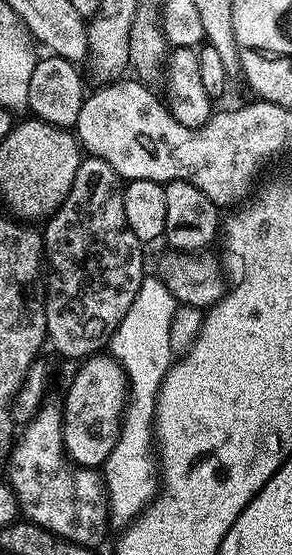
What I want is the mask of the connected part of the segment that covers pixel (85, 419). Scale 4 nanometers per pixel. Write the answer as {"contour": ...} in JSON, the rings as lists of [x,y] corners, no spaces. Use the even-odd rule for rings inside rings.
{"contour":[[[95,354],[80,365],[65,392],[61,433],[65,455],[78,468],[100,469],[115,450],[127,403],[127,381],[120,364]]]}

